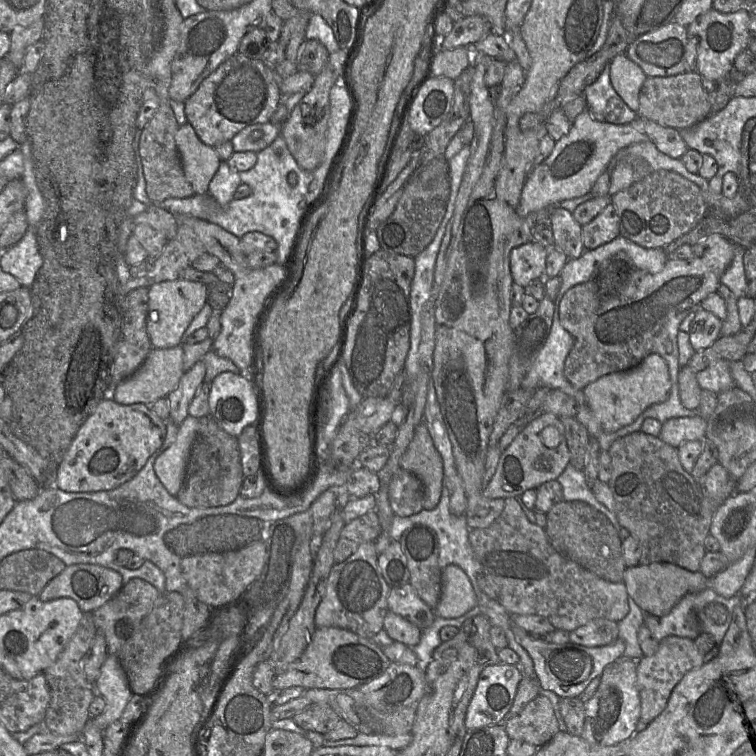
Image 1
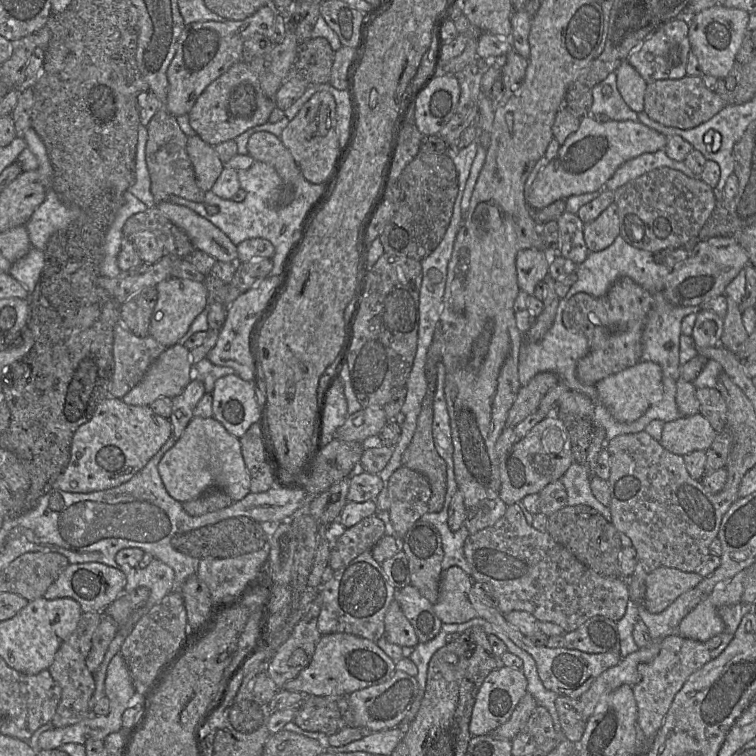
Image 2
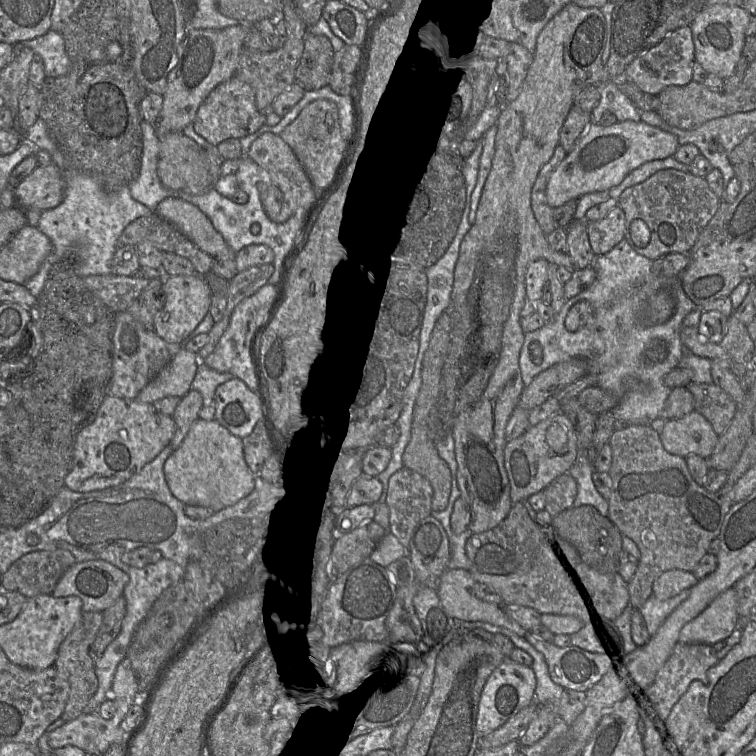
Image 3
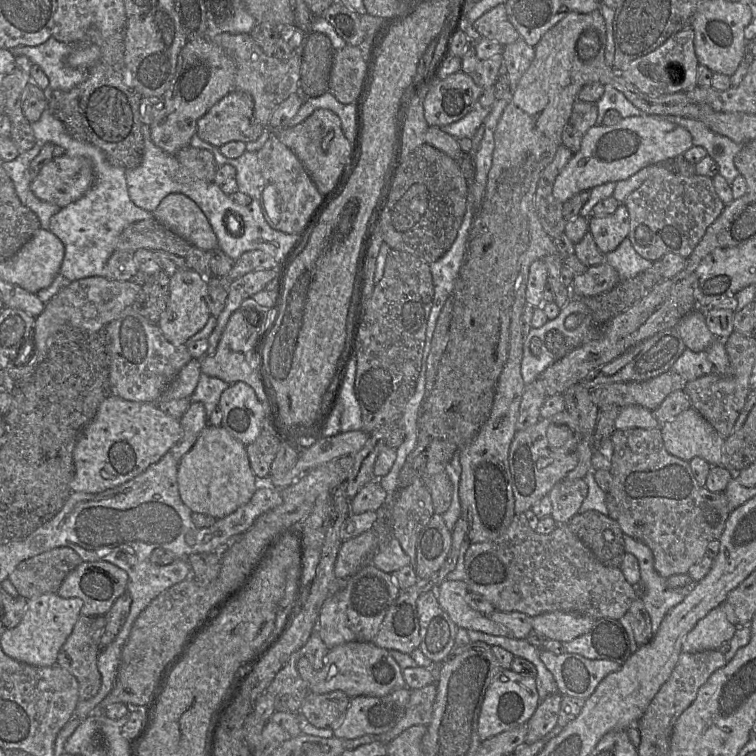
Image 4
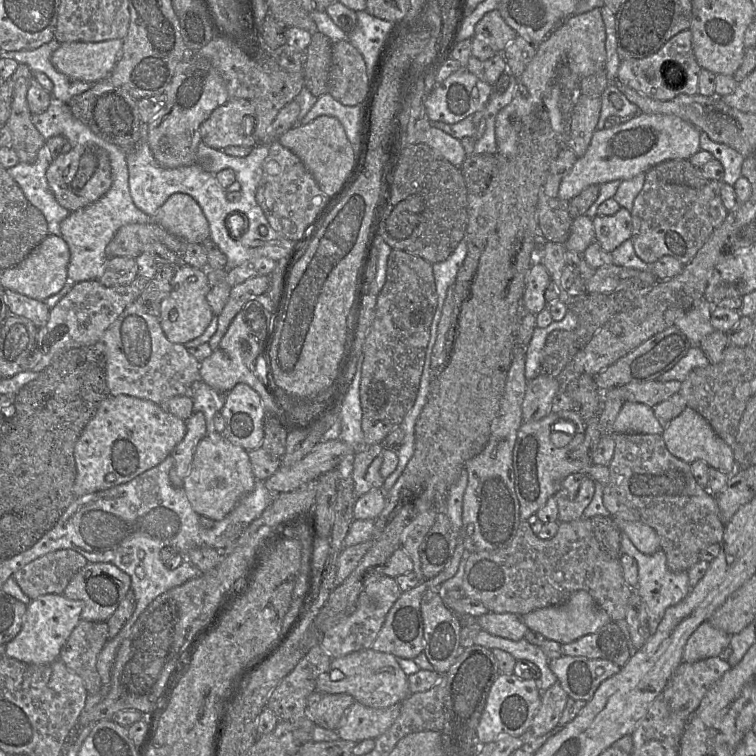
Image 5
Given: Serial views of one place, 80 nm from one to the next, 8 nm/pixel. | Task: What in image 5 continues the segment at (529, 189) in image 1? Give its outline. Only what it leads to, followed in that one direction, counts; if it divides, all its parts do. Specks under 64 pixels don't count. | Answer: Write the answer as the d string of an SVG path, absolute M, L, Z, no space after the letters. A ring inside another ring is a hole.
M639 112L618 126L597 129L593 133L586 153L577 158L571 171L561 180L558 194L561 199L570 201L590 185L630 180L664 161L689 160L700 150L700 130L690 122L673 115Z

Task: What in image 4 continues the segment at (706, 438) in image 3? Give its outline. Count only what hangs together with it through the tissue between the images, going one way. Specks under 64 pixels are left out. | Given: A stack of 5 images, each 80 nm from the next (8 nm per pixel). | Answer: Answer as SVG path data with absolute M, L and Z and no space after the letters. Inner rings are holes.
M693 407L662 424L660 429L670 454L688 462L700 457L711 466L727 466L725 439Z

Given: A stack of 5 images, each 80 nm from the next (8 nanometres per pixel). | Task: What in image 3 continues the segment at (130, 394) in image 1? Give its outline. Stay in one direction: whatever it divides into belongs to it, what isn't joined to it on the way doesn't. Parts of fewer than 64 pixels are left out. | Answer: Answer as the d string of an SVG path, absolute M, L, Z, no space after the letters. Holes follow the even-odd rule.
M182 347L171 361L140 391L135 398L142 403L154 403L165 397L184 397L190 390L200 359Z

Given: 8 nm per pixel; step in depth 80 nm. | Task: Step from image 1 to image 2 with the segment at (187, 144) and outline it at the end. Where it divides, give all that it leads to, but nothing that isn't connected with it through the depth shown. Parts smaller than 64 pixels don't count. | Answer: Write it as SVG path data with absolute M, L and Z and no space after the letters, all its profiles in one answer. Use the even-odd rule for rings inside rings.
M196 134L188 137L186 151L193 165L197 185L204 192L210 191L223 170L223 163L214 147Z

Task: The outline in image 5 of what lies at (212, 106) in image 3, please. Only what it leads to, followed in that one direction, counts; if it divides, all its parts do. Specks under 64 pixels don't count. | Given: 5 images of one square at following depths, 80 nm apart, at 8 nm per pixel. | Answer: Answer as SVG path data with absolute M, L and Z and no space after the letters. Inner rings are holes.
M230 98L224 105L217 107L199 128L202 142L218 150L229 146L253 147L257 145L254 130L255 109L250 101L241 98Z

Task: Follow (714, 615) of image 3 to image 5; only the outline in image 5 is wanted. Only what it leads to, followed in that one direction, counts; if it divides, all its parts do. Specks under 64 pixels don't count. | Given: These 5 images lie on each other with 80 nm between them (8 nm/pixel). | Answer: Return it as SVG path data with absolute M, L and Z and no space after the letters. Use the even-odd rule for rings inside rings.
M705 621L689 637L682 659L684 662L692 663L719 656L730 645L731 636Z

